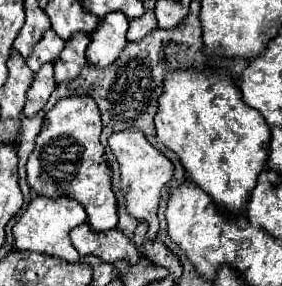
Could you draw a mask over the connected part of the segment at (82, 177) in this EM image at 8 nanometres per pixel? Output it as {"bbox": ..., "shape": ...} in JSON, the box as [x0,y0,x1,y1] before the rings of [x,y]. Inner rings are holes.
{"bbox":[27,96,117,232],"shape":[[[91,96],[61,98],[45,116],[45,124],[35,140],[35,150],[27,160],[27,182],[37,194],[67,196],[81,202],[87,212],[89,226],[105,232],[117,226],[117,198],[111,188],[111,168],[99,142],[101,118]]]}

